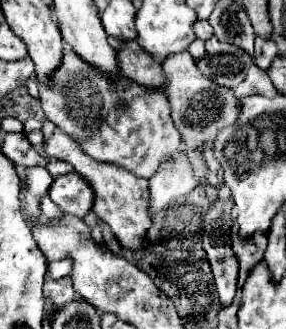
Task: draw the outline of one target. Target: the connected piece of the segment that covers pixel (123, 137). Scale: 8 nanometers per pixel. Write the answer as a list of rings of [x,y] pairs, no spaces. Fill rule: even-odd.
[[[65,51],[61,67],[53,73],[53,87],[39,83],[39,97],[45,117],[83,145],[87,155],[123,167],[137,177],[149,179],[181,143],[181,135],[173,125],[171,107],[163,91],[147,89],[129,79],[127,85],[121,79],[111,87],[109,79],[99,75],[73,51]],[[119,99],[125,99],[125,107],[117,107]]]

